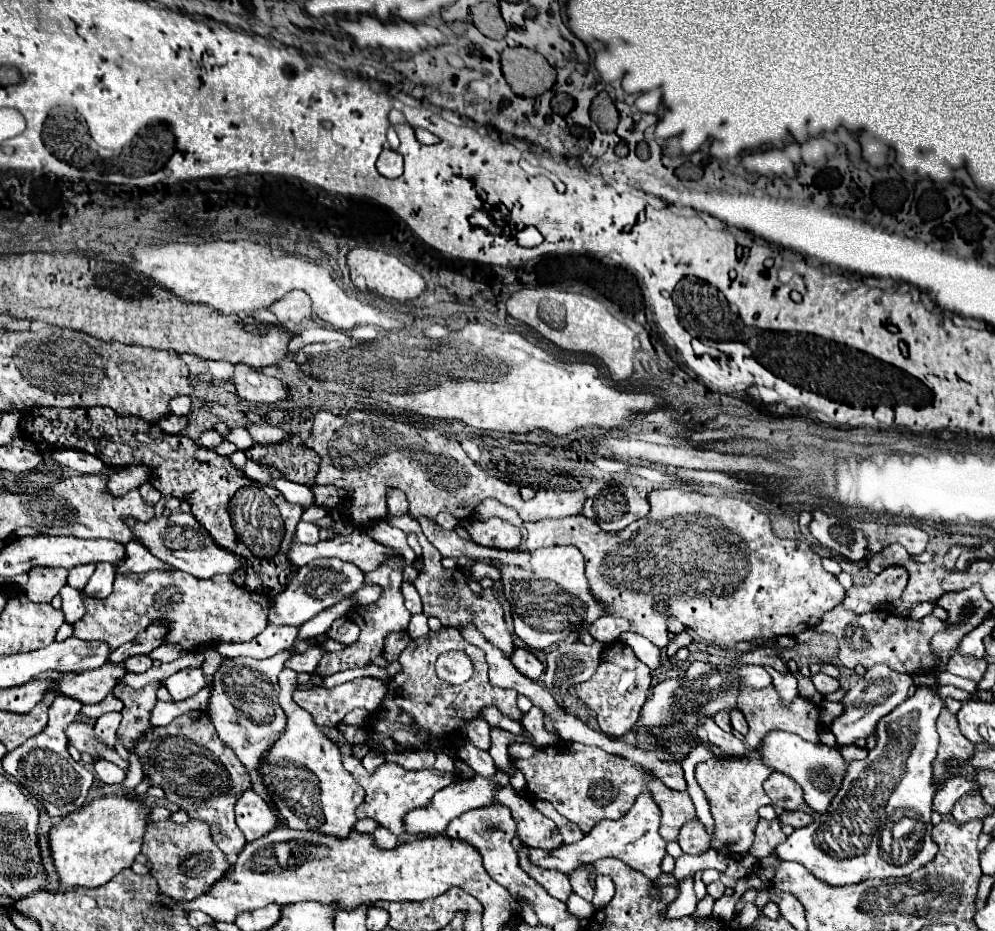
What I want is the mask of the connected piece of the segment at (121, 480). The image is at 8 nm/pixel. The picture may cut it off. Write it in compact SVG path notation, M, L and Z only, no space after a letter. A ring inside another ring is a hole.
M128 465L110 475L108 489L118 497L132 489L138 489L144 481L148 481L148 477L150 477L150 469L146 465Z

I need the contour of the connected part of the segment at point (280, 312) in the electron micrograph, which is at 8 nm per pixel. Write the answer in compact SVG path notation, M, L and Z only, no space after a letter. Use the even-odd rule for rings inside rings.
M290 291L282 299L278 299L274 305L268 307L278 317L280 325L290 325L292 323L302 323L302 319L312 315L310 309L310 297L304 291Z

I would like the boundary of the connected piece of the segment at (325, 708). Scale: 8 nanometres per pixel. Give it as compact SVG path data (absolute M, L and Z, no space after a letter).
M362 677L362 679L354 679L354 681L348 681L344 685L338 685L338 687L332 687L332 689L326 689L326 687L310 687L310 689L296 689L294 691L294 701L306 709L314 721L322 727L334 727L336 723L340 723L346 713L350 713L352 709L360 707L360 709L366 709L366 711L376 711L384 699L384 693L388 691L388 683L382 681L382 679L374 679L374 677Z

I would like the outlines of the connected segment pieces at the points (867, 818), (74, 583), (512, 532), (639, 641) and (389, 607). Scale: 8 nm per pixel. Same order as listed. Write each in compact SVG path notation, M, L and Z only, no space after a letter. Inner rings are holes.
M920 685L912 697L908 697L892 713L880 719L880 725L876 729L876 747L864 761L852 761L848 765L848 775L844 777L842 787L832 799L828 811L812 825L794 829L794 833L788 835L788 839L776 847L774 855L780 861L798 861L830 885L852 885L864 879L904 877L934 859L938 845L932 839L930 823L934 797L932 761L936 759L938 749L936 719L940 715L940 709L944 707L944 699L938 695L938 687L940 685ZM900 809L906 816L894 825L894 815Z
M94 563L72 567L72 569L68 571L68 585L74 587L74 589L84 589L88 577L92 577L92 571L94 571Z
M468 517L468 519L462 519L458 525L464 527L466 533L470 535L470 539L482 547L518 549L518 545L520 545L520 529L498 517L492 517L486 521Z
M622 633L620 635L620 641L628 643L634 651L634 655L644 663L648 665L652 671L660 669L662 667L662 657L660 657L660 649L656 645L652 645L648 639L636 635L636 633Z
M384 565L384 569L376 569L376 573L366 573L366 585L380 585L382 597L372 603L372 605L354 605L350 609L350 619L356 621L360 625L360 639L356 643L352 643L350 647L346 647L344 651L338 653L326 653L318 665L318 669L314 673L322 673L322 675L332 675L336 671L346 671L346 669L354 669L354 667L364 667L368 665L368 661L372 657L380 657L382 649L384 649L384 639L388 633L394 631L406 631L408 623L410 623L410 613L404 607L404 597L400 591L402 585L402 569L392 569L392 565Z

